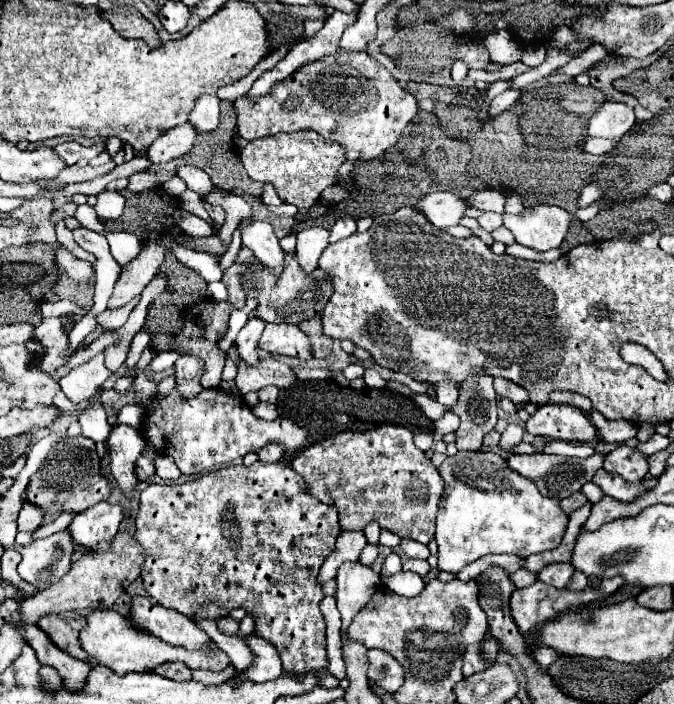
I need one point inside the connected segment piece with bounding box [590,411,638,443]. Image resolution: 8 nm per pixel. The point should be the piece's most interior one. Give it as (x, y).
(610, 431)

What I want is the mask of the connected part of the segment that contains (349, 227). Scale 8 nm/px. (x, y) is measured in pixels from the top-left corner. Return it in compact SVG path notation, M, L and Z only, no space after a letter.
M352 217L338 219L336 225L330 229L330 243L336 243L344 237L350 237L352 233L356 233L356 219L352 219Z

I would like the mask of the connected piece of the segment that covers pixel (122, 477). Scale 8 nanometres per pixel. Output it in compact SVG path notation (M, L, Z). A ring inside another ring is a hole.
M128 425L112 427L106 443L110 449L112 475L118 481L118 485L122 487L122 491L126 495L130 495L134 491L134 487L138 485L138 479L134 473L134 463L140 457L146 443L144 443L144 439L140 439L138 429L128 427Z

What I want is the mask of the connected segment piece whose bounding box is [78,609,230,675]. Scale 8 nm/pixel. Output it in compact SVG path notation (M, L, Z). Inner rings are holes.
M98 609L88 613L86 625L80 629L78 639L92 667L104 665L116 675L126 675L130 671L152 671L164 661L182 661L192 669L210 669L210 671L224 671L230 665L228 655L222 653L216 645L212 645L212 655L204 655L200 651L186 651L182 647L172 647L154 635L130 627L126 617L114 609Z

